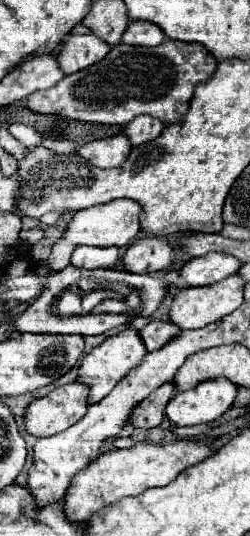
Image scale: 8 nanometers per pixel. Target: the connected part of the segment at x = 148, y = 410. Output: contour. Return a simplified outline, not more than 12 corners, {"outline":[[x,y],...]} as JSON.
{"outline":[[174,381],[150,393],[132,409],[128,425],[158,427],[176,393]]}

